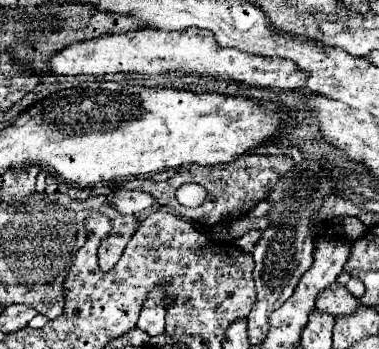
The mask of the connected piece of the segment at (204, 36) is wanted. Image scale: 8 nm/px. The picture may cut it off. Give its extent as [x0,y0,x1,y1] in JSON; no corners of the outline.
[44,28,306,90]

